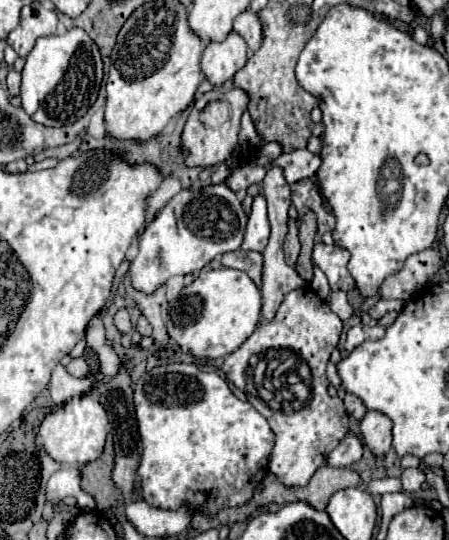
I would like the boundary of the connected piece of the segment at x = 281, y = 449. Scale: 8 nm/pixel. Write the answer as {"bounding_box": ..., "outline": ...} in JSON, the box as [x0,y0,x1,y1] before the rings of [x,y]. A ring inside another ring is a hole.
{"bounding_box":[221,287,349,487],"outline":[[[311,287],[295,289],[285,295],[275,319],[271,323],[259,325],[237,351],[225,357],[225,363],[221,367],[227,381],[231,381],[235,387],[241,387],[247,401],[269,421],[275,433],[269,471],[275,473],[287,487],[307,485],[311,475],[327,463],[327,455],[341,443],[343,435],[347,435],[349,431],[349,417],[345,413],[343,401],[329,395],[329,379],[325,375],[329,355],[337,347],[341,331],[343,321],[339,319],[339,315],[335,315]]]}

